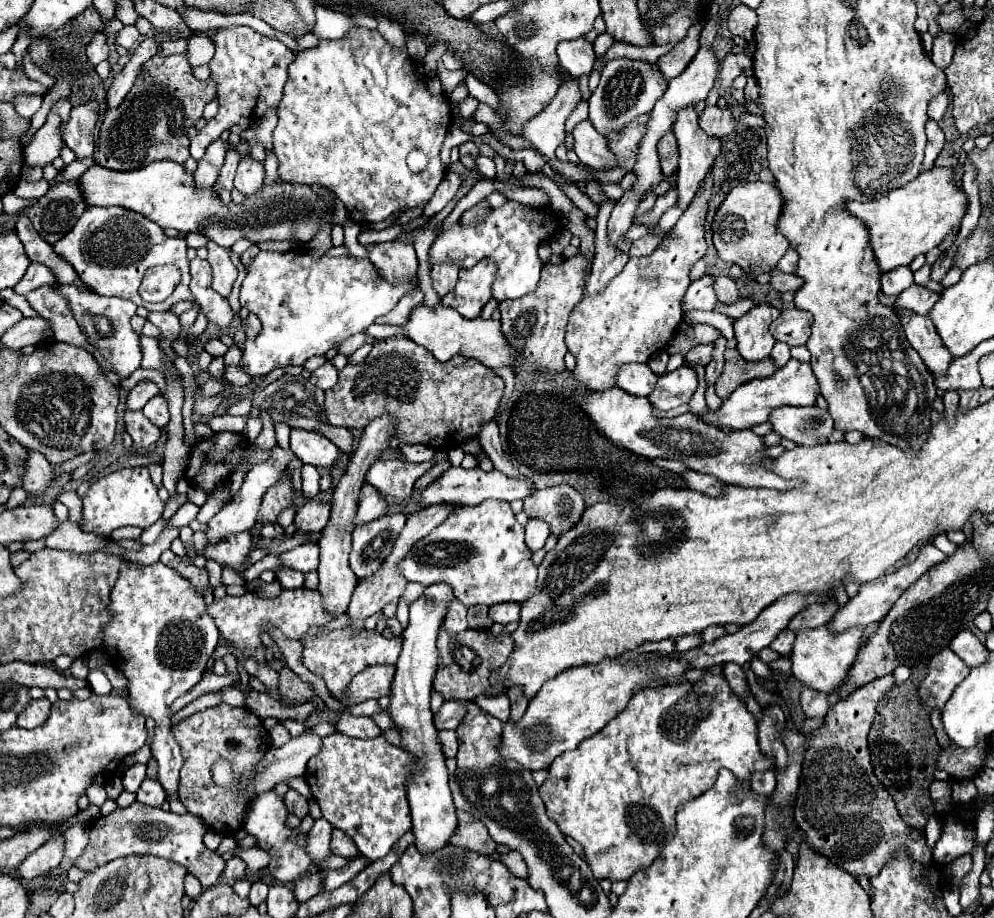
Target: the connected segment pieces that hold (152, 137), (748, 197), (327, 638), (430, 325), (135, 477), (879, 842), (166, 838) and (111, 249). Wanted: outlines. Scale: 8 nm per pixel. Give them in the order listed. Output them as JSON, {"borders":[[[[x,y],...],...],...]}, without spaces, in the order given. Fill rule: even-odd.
{"borders":[[[[187,53],[179,55],[153,55],[139,69],[139,77],[123,103],[115,111],[107,111],[99,141],[95,147],[95,159],[99,165],[131,171],[159,159],[171,159],[185,163],[189,159],[189,137],[185,131],[203,117],[203,107],[217,95],[213,79],[195,79]]],[[[755,181],[733,187],[713,219],[713,245],[719,259],[739,265],[751,277],[771,271],[789,247],[789,241],[777,227],[783,203],[783,195],[773,183]]],[[[343,627],[343,629],[335,629],[329,633],[323,633],[321,629],[309,631],[307,639],[303,641],[303,665],[319,675],[329,693],[343,701],[343,689],[347,689],[347,683],[361,673],[365,667],[373,667],[373,665],[395,665],[399,659],[399,651],[401,651],[401,639],[393,637],[393,639],[385,639],[381,633],[377,631],[353,631],[351,627]]],[[[419,305],[411,311],[403,329],[411,341],[429,349],[437,361],[449,361],[455,355],[471,355],[491,369],[511,365],[511,347],[507,347],[501,333],[501,323],[495,319],[475,317],[469,321],[445,305],[439,305],[437,309]]],[[[129,467],[109,473],[107,477],[95,481],[83,497],[83,521],[81,529],[107,539],[119,527],[151,527],[163,513],[163,501],[157,497],[157,487],[153,485],[147,467]]],[[[885,675],[855,689],[847,699],[829,707],[823,727],[805,735],[807,751],[795,799],[795,821],[815,851],[855,877],[877,875],[895,847],[901,845],[905,845],[919,863],[933,863],[925,833],[903,823],[891,795],[875,777],[869,759],[867,731],[871,729],[877,703],[893,687],[895,677]]],[[[135,801],[131,807],[125,807],[125,809],[117,807],[111,815],[99,817],[93,823],[89,831],[91,835],[89,845],[85,847],[83,855],[75,861],[75,867],[81,871],[93,871],[117,857],[155,855],[183,865],[189,873],[193,873],[201,881],[203,889],[207,889],[219,881],[221,871],[225,869],[225,861],[215,851],[209,851],[203,845],[205,831],[207,831],[205,823],[191,813],[177,815],[173,811],[147,807]]],[[[87,207],[85,213],[79,217],[79,221],[75,223],[73,231],[67,233],[59,243],[53,245],[55,253],[59,257],[63,257],[65,261],[69,261],[71,265],[75,265],[75,271],[79,275],[79,279],[97,295],[113,295],[113,297],[121,297],[121,299],[129,299],[133,301],[137,307],[145,307],[147,311],[169,311],[173,303],[177,301],[193,301],[191,299],[191,291],[189,291],[189,259],[187,259],[187,249],[185,249],[185,239],[183,237],[167,237],[163,233],[163,229],[157,223],[151,223],[147,217],[125,209],[125,207]],[[173,263],[181,269],[181,283],[177,285],[177,293],[171,293],[163,303],[145,303],[137,289],[141,285],[141,279],[145,275],[145,271],[153,265],[167,265]]]]}

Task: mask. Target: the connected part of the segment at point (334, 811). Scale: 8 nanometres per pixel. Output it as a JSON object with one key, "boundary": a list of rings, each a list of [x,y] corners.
{"boundary":[[[333,733],[323,739],[323,747],[319,755],[315,755],[307,763],[305,779],[311,787],[315,801],[321,807],[323,817],[335,829],[341,829],[343,833],[347,833],[355,841],[363,857],[377,861],[377,859],[383,859],[391,851],[393,843],[411,829],[411,813],[409,813],[409,805],[405,797],[405,775],[411,771],[415,771],[413,757],[401,751],[399,747],[387,743],[385,737],[381,735],[375,739],[353,739],[341,733]]]}

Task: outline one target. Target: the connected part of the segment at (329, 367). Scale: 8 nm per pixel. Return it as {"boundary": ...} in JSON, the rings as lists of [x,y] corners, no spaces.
{"boundary":[[[327,361],[327,363],[323,363],[319,369],[315,369],[311,373],[311,383],[315,383],[317,387],[321,387],[323,391],[327,391],[327,389],[335,387],[337,377],[339,377],[339,371],[335,369],[335,365],[331,361]]]}

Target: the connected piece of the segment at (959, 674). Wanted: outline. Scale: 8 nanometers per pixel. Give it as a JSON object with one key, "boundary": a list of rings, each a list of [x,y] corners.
{"boundary":[[[943,649],[935,657],[931,657],[927,665],[927,675],[919,685],[921,705],[929,711],[943,711],[955,687],[969,675],[969,667],[951,651]]]}

